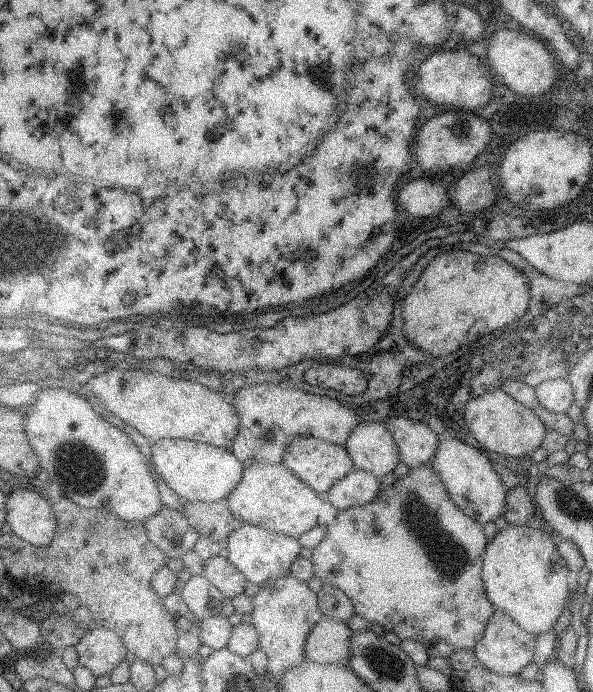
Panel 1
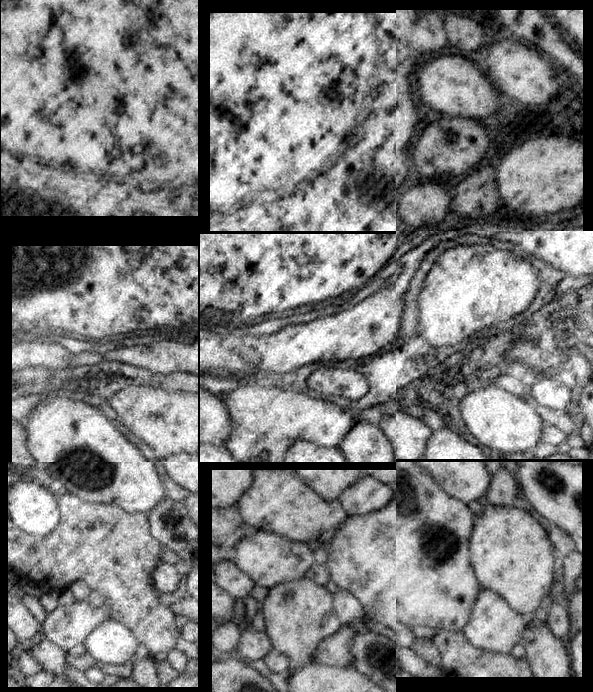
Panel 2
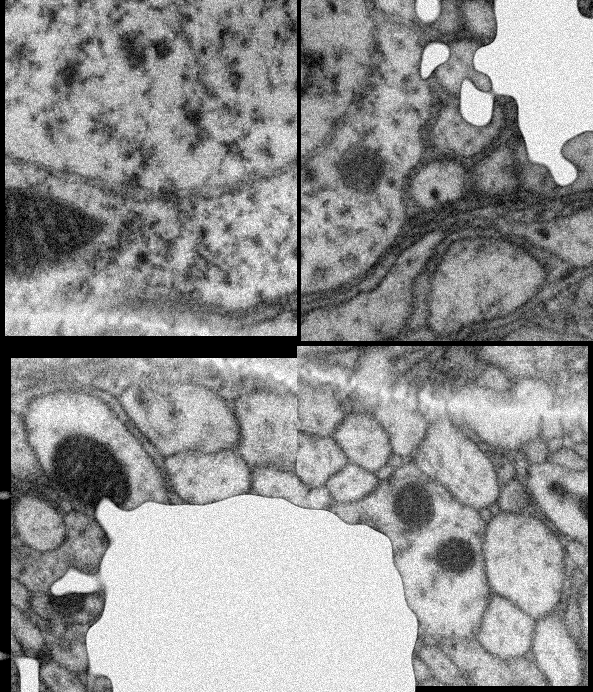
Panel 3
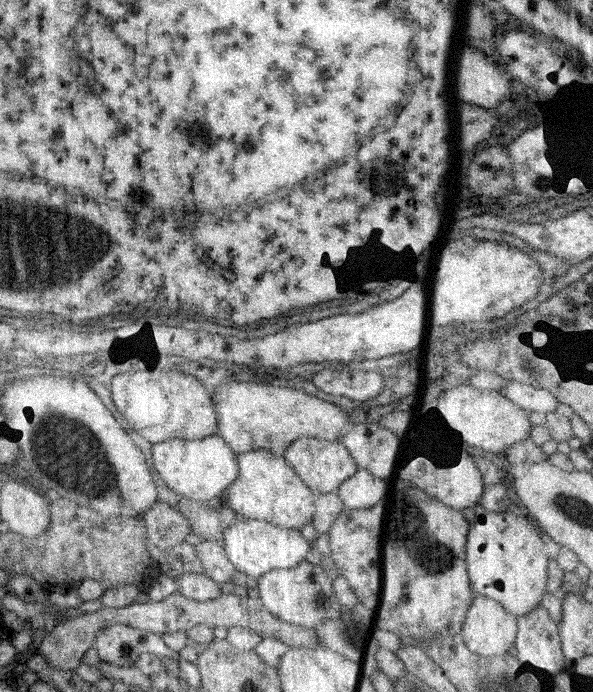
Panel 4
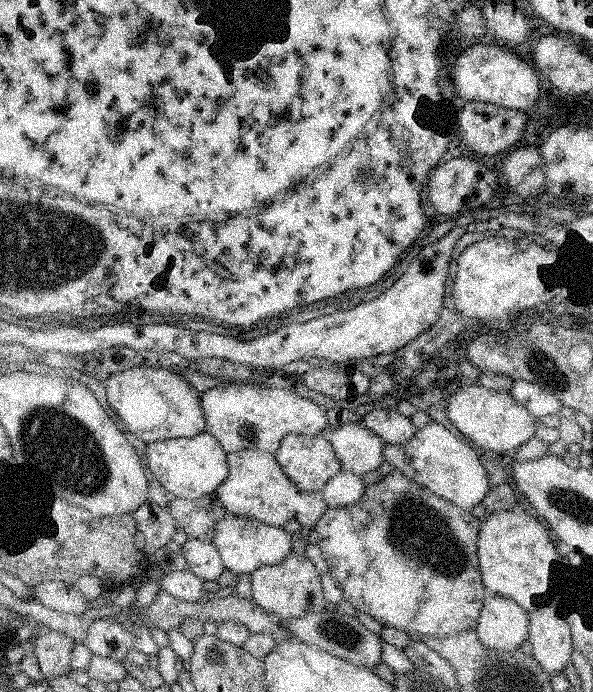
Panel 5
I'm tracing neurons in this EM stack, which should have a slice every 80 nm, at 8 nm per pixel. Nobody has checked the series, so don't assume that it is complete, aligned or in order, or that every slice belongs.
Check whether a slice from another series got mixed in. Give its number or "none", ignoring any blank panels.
none

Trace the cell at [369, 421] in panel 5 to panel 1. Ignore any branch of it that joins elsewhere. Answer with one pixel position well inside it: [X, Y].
[415, 443]

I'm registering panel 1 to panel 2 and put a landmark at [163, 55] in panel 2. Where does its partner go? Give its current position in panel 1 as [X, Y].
[163, 70]

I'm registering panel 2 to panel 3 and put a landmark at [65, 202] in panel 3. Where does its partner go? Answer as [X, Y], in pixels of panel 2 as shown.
[68, 199]

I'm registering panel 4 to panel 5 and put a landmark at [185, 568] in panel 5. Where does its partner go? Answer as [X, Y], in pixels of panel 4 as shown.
[193, 569]

